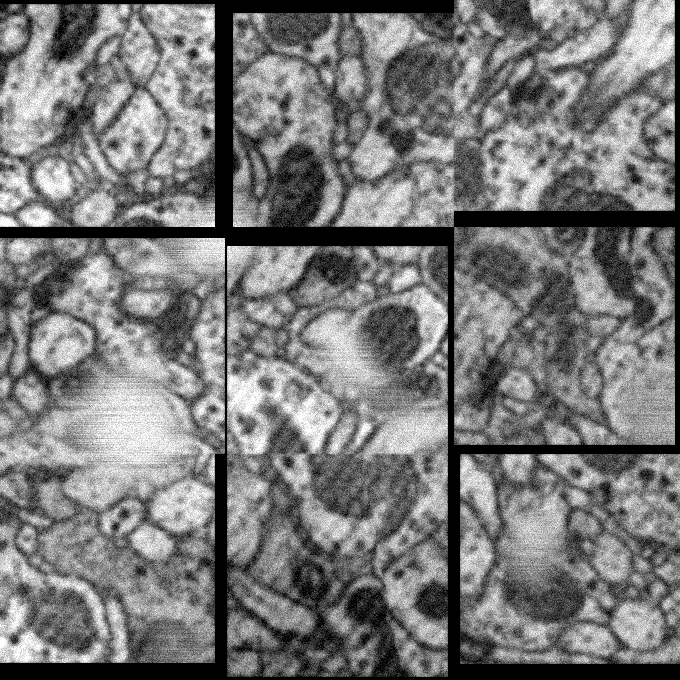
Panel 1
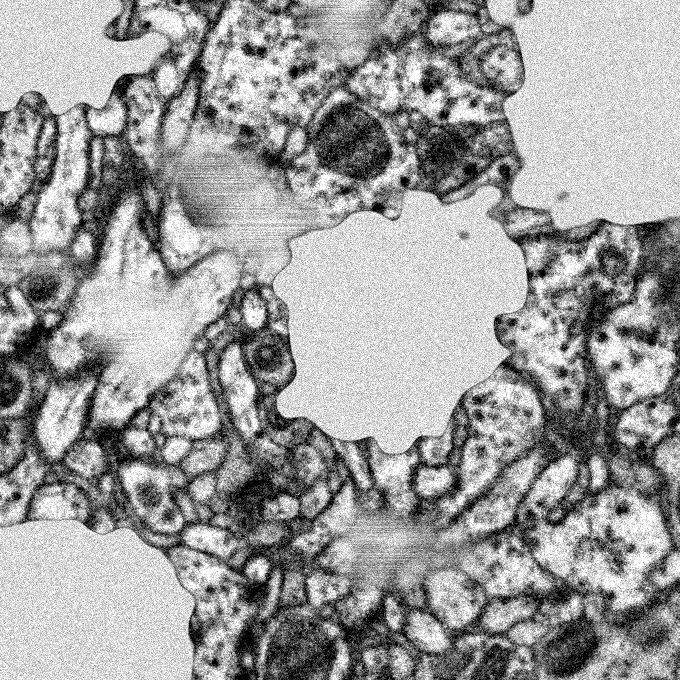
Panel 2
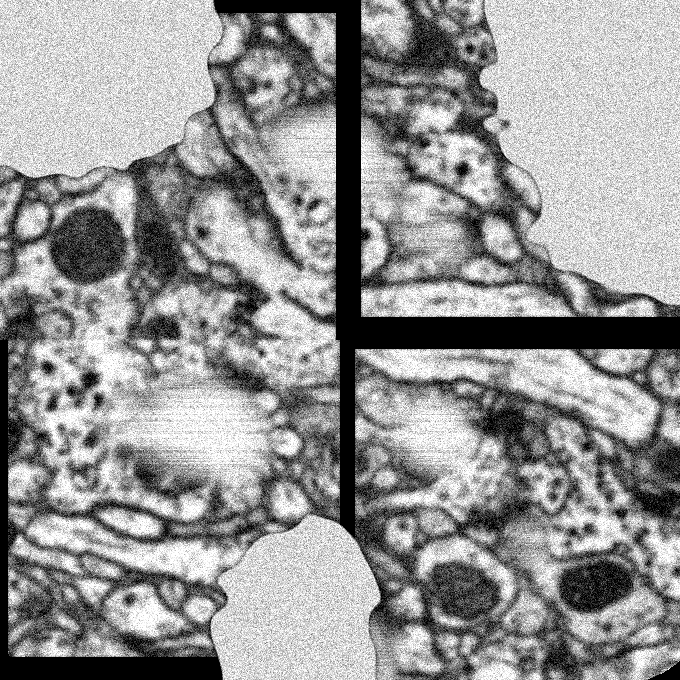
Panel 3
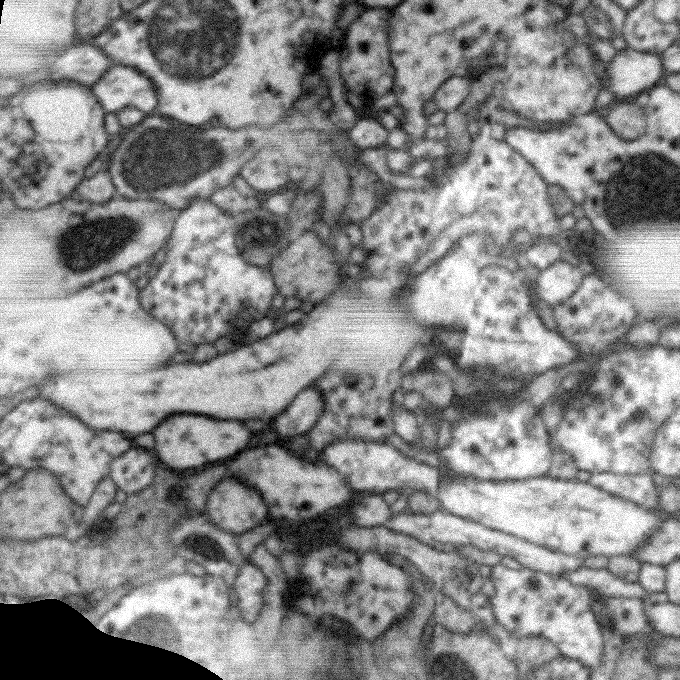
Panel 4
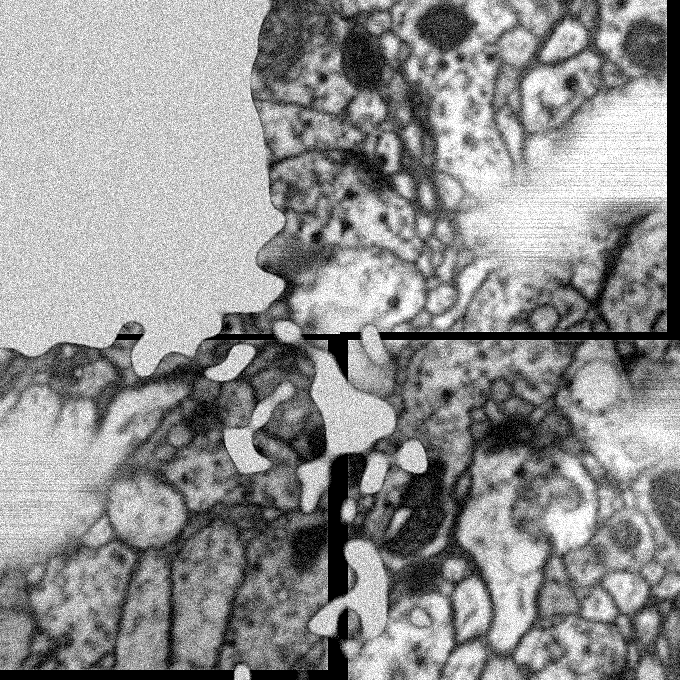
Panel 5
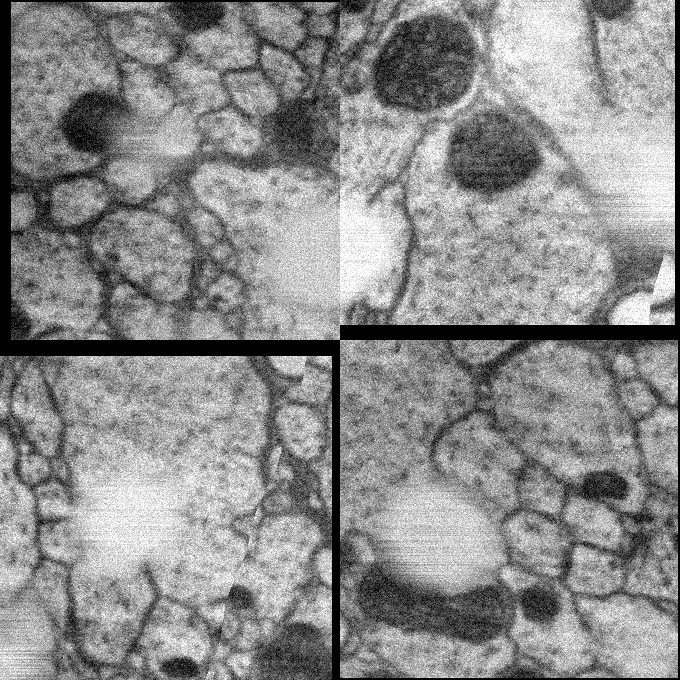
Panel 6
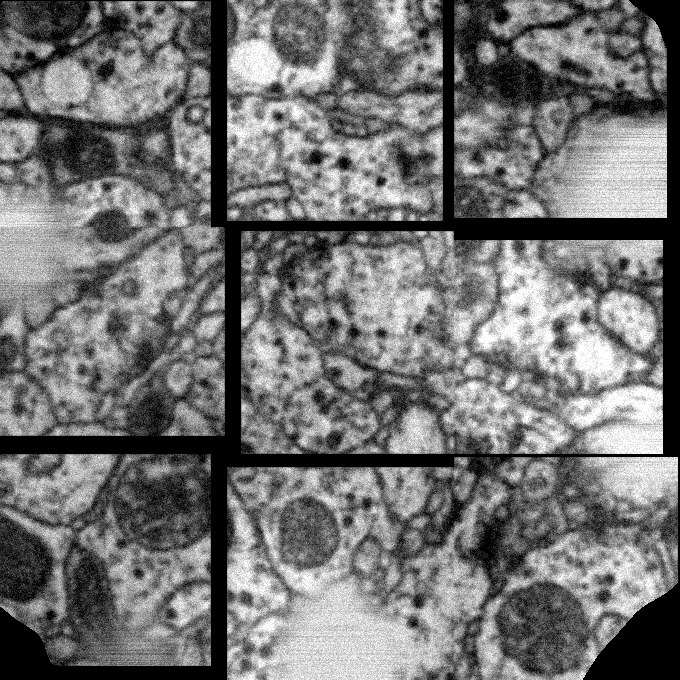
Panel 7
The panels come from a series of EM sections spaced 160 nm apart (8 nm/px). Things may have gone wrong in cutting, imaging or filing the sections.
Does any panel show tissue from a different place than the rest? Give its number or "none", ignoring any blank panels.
6

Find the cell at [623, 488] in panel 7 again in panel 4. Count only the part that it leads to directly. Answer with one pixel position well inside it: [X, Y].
[235, 507]

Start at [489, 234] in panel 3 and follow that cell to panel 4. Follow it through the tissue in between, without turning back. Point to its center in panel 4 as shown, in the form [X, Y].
[367, 466]

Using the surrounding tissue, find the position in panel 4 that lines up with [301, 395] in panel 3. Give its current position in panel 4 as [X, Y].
[379, 185]

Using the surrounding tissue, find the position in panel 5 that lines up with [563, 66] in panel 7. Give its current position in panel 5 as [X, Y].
[402, 627]

